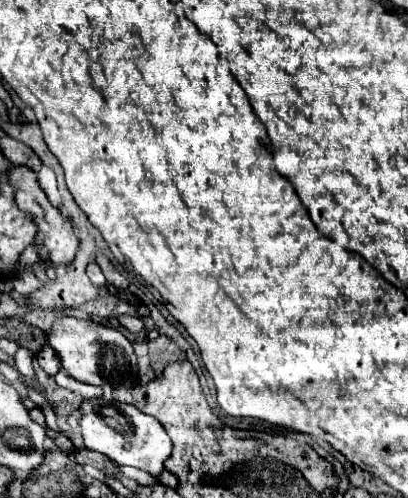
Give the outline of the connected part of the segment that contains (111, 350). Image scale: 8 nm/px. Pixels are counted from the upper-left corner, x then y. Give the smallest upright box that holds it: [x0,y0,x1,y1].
[46,317,138,385]

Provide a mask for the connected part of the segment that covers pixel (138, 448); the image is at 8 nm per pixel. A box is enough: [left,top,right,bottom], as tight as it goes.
[80,399,172,475]

